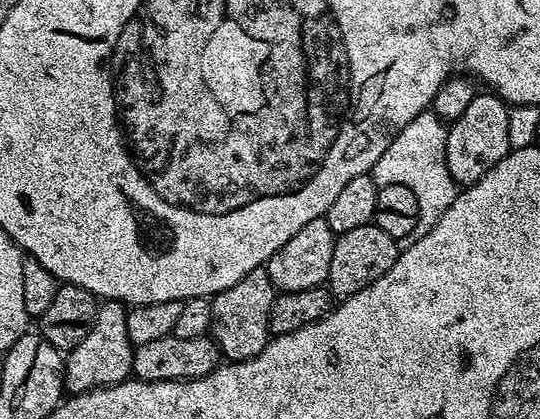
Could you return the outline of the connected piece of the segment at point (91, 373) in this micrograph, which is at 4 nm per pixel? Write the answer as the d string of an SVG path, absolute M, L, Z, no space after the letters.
M103 301L95 316L95 326L77 343L75 349L66 354L64 383L66 392L74 395L87 393L90 389L100 389L106 385L119 385L132 376L131 364L135 354L129 339L127 326L128 306L121 301Z

